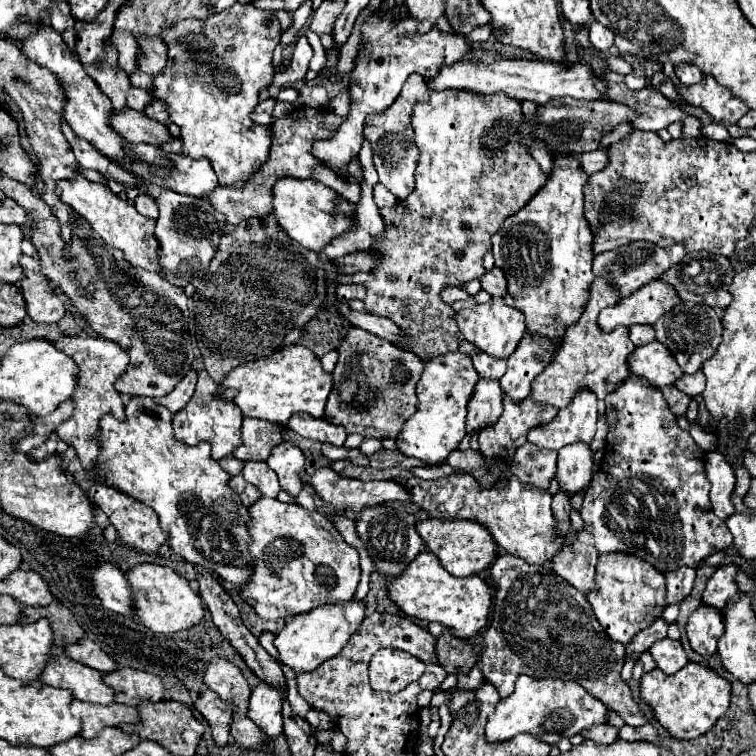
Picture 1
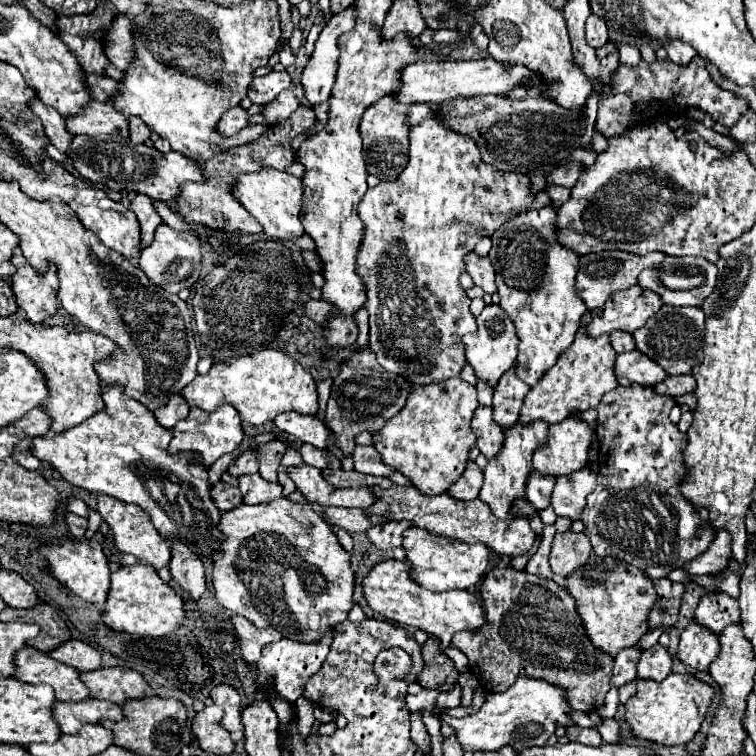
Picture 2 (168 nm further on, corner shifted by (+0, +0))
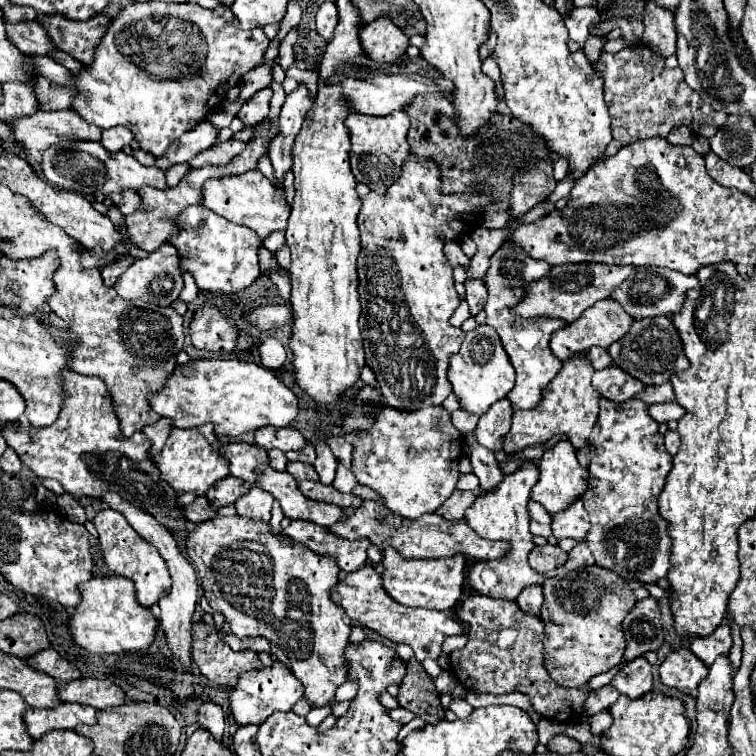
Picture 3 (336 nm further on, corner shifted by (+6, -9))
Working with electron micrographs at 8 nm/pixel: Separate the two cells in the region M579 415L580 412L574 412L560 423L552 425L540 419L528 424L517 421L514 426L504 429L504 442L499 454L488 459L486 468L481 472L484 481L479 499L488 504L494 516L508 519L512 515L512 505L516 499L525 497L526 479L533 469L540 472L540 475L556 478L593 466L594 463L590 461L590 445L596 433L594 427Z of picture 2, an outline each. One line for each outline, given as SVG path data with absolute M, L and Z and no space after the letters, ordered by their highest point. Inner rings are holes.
M574 412L568 418L564 418L560 423L552 424L548 429L548 438L544 444L536 448L532 456L534 469L540 475L550 475L554 478L562 475L572 475L580 468L593 466L590 461L590 445L596 435L594 427L582 420L580 412Z
M538 419L528 424L517 421L514 426L504 429L504 442L499 454L488 459L486 468L481 472L484 481L479 492L479 499L488 504L494 516L508 519L508 516L512 515L512 505L516 499L525 497L526 479L534 469L532 456L536 448L547 440L549 426L549 423L545 423L545 420Z

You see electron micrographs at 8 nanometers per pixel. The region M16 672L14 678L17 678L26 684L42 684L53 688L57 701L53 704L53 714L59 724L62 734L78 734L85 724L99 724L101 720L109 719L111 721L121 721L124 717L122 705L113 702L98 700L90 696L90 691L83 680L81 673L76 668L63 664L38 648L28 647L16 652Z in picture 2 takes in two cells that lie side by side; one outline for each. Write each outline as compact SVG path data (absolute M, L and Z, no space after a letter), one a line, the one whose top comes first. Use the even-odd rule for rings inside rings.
M28 647L16 652L17 678L26 684L42 684L53 688L57 701L81 702L91 698L90 691L76 668L63 664L38 648Z
M89 698L81 702L56 701L53 714L62 734L78 734L85 724L99 724L101 720L121 721L124 717L122 705Z

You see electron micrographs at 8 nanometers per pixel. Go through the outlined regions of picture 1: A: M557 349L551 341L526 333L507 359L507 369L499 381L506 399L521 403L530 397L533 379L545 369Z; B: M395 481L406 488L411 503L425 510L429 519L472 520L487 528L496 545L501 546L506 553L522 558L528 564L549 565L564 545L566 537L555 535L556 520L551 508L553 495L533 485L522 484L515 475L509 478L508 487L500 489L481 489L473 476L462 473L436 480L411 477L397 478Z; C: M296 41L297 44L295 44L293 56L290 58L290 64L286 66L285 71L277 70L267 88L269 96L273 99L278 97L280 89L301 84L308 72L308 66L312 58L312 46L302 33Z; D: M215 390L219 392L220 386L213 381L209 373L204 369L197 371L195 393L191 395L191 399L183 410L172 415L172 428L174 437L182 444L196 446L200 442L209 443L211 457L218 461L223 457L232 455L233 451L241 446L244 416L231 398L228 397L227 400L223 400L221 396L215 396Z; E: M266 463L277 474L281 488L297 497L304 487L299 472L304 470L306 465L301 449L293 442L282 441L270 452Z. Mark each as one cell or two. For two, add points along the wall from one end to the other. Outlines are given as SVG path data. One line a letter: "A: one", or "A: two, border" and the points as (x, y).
A: one
B: one
C: one
D: one
E: one

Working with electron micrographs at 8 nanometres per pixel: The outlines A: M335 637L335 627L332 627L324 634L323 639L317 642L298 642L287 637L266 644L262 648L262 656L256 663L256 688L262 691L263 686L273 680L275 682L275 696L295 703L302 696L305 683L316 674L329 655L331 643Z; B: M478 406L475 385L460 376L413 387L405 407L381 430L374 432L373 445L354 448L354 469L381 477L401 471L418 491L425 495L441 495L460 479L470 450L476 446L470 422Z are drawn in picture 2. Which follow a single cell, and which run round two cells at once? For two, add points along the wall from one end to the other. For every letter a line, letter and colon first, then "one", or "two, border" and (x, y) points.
A: one
B: two, border (373, 444), (380, 457), (396, 470)

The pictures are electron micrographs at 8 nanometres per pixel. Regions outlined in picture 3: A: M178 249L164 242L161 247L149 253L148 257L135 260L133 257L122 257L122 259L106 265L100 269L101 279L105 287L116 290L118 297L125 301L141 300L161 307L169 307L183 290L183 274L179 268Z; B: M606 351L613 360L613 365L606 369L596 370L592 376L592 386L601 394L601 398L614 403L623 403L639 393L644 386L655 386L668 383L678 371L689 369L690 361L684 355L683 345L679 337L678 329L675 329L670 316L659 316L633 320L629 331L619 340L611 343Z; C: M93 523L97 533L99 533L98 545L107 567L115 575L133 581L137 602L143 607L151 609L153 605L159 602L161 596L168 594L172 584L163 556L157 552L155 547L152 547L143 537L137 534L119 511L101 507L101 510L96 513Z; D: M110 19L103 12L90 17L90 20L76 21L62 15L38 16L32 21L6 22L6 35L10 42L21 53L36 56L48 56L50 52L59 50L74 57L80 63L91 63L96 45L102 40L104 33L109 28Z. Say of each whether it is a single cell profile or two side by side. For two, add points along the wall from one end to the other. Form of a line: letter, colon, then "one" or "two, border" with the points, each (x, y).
A: two, border (135, 261), (122, 273), (112, 285)
B: two, border (613, 365), (630, 374), (643, 386)
C: one
D: two, border (35, 20), (46, 30), (46, 34), (56, 49)

